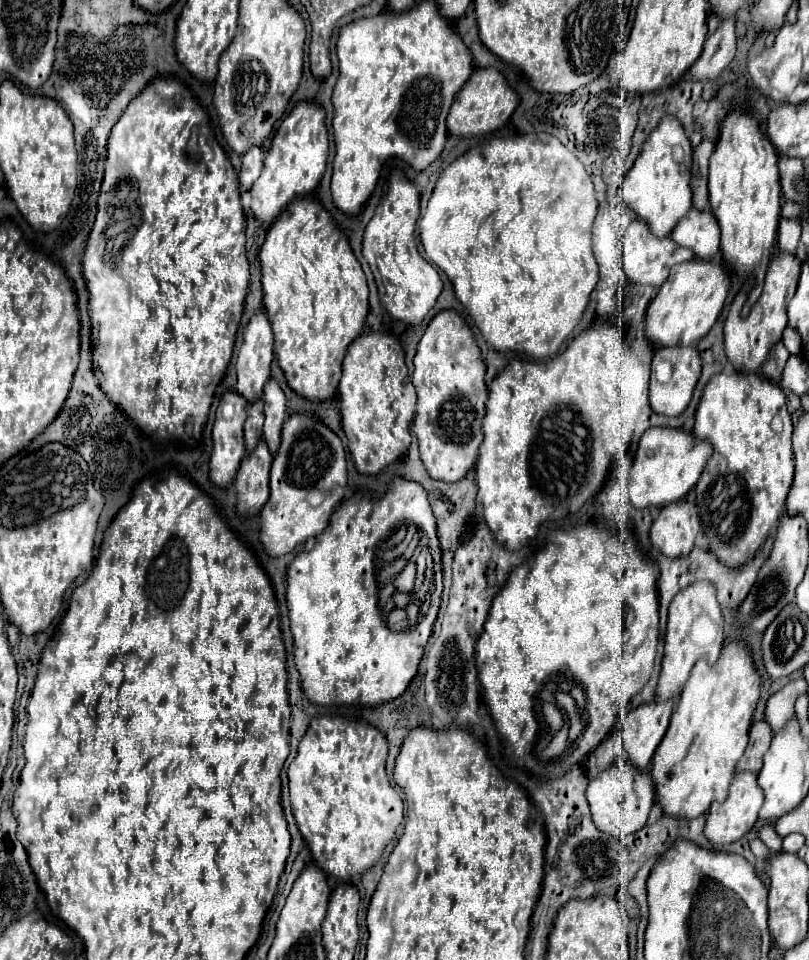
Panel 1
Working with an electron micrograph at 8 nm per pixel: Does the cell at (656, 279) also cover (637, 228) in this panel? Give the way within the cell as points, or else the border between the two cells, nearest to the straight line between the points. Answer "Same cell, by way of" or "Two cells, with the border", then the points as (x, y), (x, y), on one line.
Same cell, by way of (644, 277)

